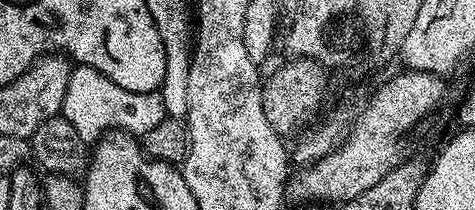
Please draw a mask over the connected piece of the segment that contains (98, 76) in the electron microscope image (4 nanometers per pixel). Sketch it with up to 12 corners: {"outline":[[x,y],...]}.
{"outline":[[70,68],[61,113],[79,139],[144,135],[166,118],[160,92],[127,91]]}

